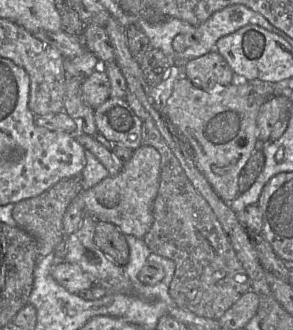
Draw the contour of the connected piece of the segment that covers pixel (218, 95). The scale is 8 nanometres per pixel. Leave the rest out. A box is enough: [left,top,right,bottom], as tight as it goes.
[164,74,270,204]

